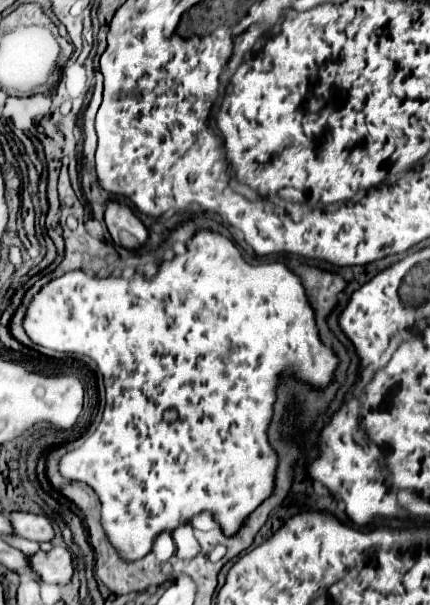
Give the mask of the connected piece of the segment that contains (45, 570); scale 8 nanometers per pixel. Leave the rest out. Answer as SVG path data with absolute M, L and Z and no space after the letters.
M51 548L49 552L35 552L29 558L31 570L45 584L69 584L73 576L73 560L67 548Z

